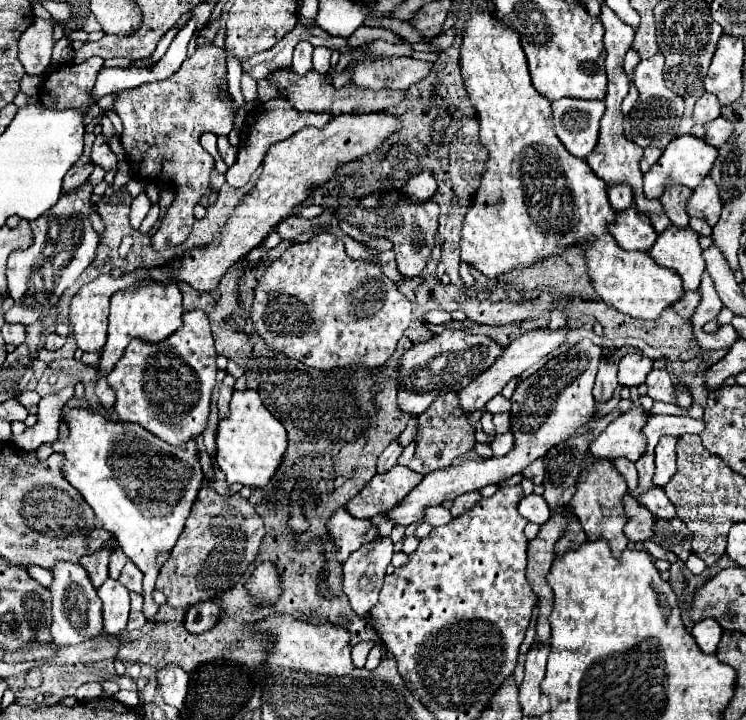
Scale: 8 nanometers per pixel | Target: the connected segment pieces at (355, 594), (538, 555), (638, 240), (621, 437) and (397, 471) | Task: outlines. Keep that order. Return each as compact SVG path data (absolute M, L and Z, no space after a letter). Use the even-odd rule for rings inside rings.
M375 538L355 550L343 564L343 592L359 616L369 614L369 610L377 604L391 554L391 538Z
M553 514L549 522L545 522L537 534L535 540L529 542L527 548L527 582L533 588L533 592L539 598L539 618L537 618L537 634L535 644L549 644L551 642L551 626L549 626L549 612L553 608L553 590L545 580L545 574L551 568L551 562L555 558L553 546L563 534L561 530L567 526L567 516Z
M631 206L623 212L617 212L617 220L615 220L615 224L609 226L609 232L619 242L619 246L625 250L649 252L649 248L653 248L653 244L657 240L657 234L651 226L649 216L641 214L635 206Z
M637 388L631 390L633 406L611 422L597 438L591 440L589 450L595 458L615 460L619 456L637 462L647 452L647 438L643 436L643 426L647 424L647 414L639 404Z
M395 466L385 474L373 476L365 490L345 504L345 510L355 518L373 518L397 506L423 477L409 472L407 466Z

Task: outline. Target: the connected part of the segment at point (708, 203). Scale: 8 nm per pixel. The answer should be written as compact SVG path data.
M707 176L689 196L689 204L687 204L687 212L689 216L697 216L703 218L709 226L717 224L719 214L721 214L721 198L719 198L719 190L715 186L715 182Z

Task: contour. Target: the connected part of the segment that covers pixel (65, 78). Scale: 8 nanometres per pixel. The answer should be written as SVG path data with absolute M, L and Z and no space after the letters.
M89 58L79 66L61 66L47 76L39 90L39 100L45 108L65 110L77 108L85 110L93 98L93 86L99 70L103 68L103 58Z

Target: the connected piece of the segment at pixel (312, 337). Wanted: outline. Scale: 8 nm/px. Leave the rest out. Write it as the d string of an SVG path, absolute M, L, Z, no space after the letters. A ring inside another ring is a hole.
M323 232L305 244L293 244L267 268L255 288L249 318L271 350L285 354L287 358L295 358L305 366L331 370L359 364L371 370L385 364L385 360L389 360L395 352L401 334L411 322L411 302L383 274L381 264L349 258L339 238Z

